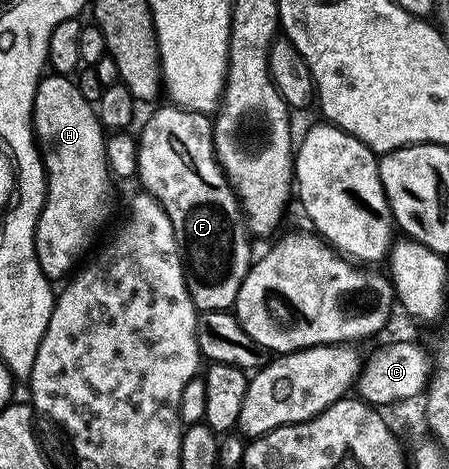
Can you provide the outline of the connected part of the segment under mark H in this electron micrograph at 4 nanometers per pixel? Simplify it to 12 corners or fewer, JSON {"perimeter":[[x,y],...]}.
{"perimeter":[[68,75],[39,80],[35,233],[66,279],[111,214],[105,127]]}

